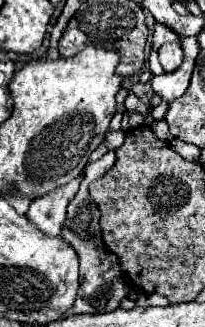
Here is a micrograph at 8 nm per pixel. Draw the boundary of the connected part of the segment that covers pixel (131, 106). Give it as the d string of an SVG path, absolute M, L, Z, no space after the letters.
M129 92L127 100L125 100L125 110L131 110L131 112L141 112L143 116L147 116L147 104L143 104L133 92Z

